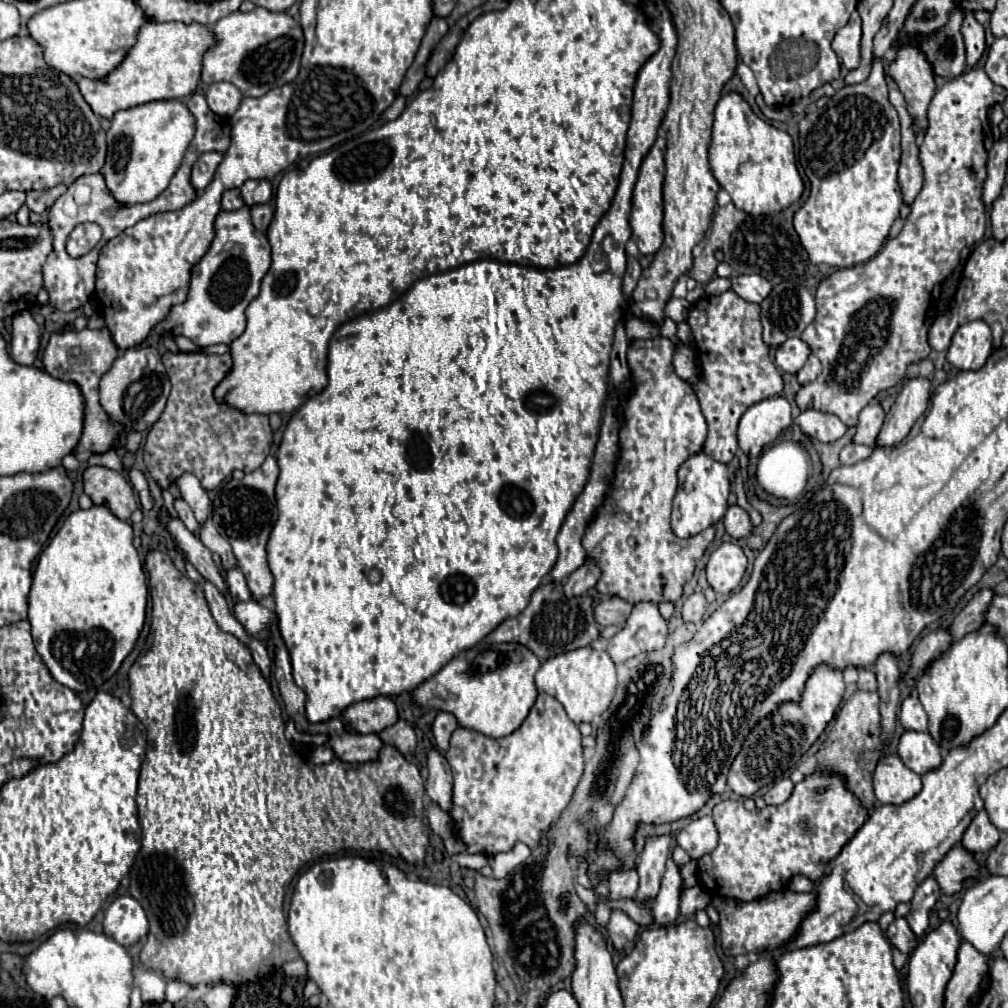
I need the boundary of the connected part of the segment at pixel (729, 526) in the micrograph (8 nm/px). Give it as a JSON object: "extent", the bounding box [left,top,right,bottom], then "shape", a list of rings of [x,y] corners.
{"extent":[724,506,752,540],"shape":[[[730,506],[728,508],[728,512],[724,516],[724,528],[734,540],[740,540],[740,538],[744,538],[752,532],[750,518],[740,506]]]}

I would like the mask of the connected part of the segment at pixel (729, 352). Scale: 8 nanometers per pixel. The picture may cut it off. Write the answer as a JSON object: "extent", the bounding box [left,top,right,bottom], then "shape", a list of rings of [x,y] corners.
{"extent":[688,290,784,464],"shape":[[[732,290],[698,300],[688,316],[694,336],[694,348],[700,360],[702,376],[692,390],[708,422],[708,440],[704,452],[718,462],[728,464],[736,454],[736,428],[740,416],[756,402],[778,396],[784,388],[782,372],[776,368],[762,340],[760,306],[744,302]]]}

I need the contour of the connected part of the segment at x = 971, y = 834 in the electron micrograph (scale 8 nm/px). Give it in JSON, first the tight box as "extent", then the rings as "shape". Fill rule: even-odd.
{"extent":[962,810,1002,854],"shape":[[[980,810],[962,836],[962,846],[974,854],[990,852],[1002,838],[1002,832],[988,820],[986,810]]]}

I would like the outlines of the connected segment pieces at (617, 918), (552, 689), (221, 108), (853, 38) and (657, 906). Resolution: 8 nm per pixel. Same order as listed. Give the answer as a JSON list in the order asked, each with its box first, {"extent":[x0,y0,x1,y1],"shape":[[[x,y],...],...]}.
[{"extent":[608,910,638,952],"shape":[[[612,910],[610,922],[608,922],[608,936],[618,952],[624,952],[628,946],[632,946],[636,936],[638,924],[628,918],[622,910]]]},{"extent":[536,646,616,722],"shape":[[[590,646],[576,648],[572,652],[544,660],[540,670],[536,672],[536,688],[556,698],[564,706],[572,722],[590,722],[594,716],[602,714],[612,702],[616,690],[616,664],[602,650],[594,650]]]},{"extent":[206,82,242,116],"shape":[[[216,82],[216,84],[208,86],[206,100],[208,100],[208,106],[210,106],[210,110],[214,114],[232,116],[236,112],[236,108],[238,108],[240,100],[242,100],[242,94],[230,82]]]},{"extent":[832,12,862,70],"shape":[[[852,12],[848,24],[840,28],[832,40],[832,48],[848,70],[860,66],[860,40],[862,40],[862,20],[858,12]]]},{"extent":[646,860,682,924],"shape":[[[668,860],[668,870],[662,878],[658,898],[652,902],[646,902],[646,906],[650,906],[654,910],[654,918],[660,918],[660,924],[672,924],[678,918],[678,914],[680,914],[680,910],[678,910],[680,892],[682,892],[680,870],[672,860]]]}]

